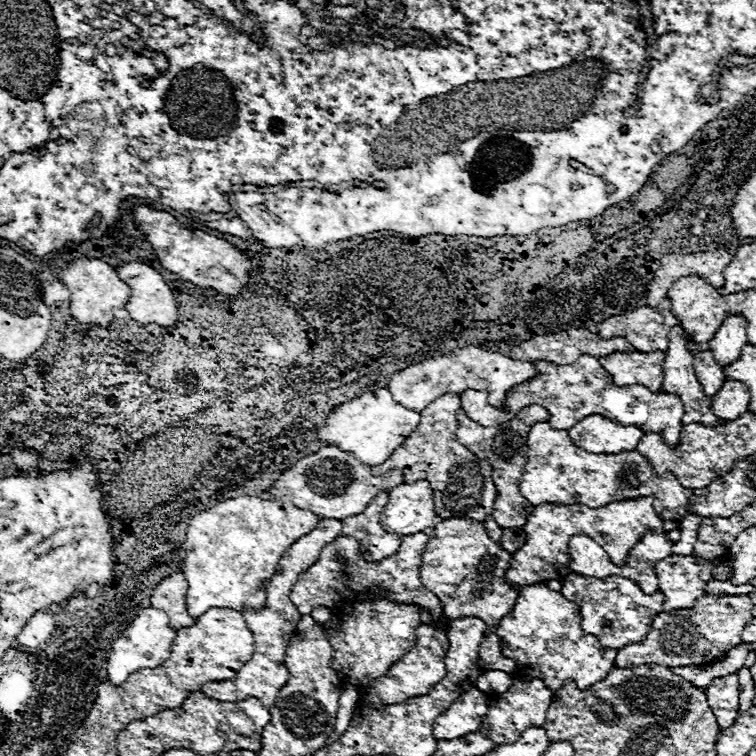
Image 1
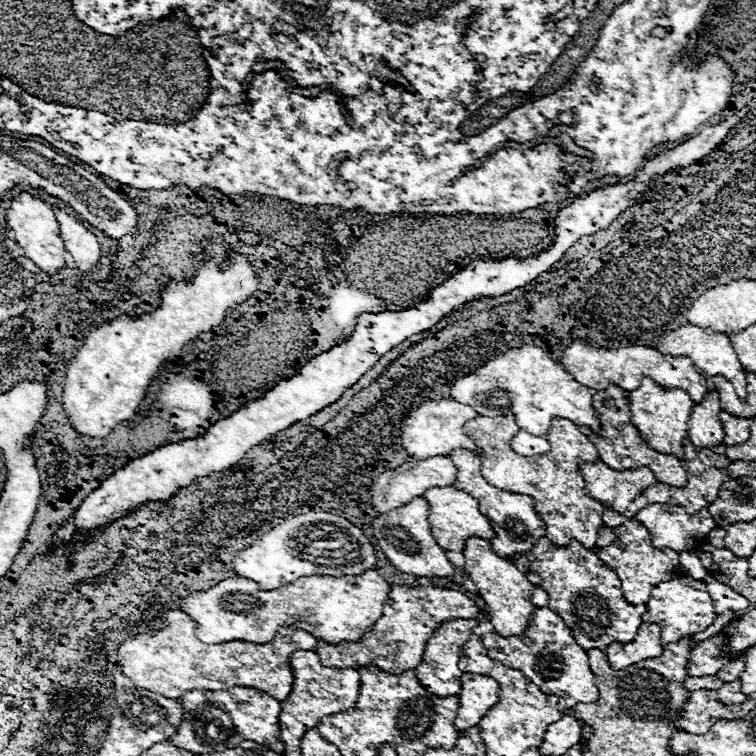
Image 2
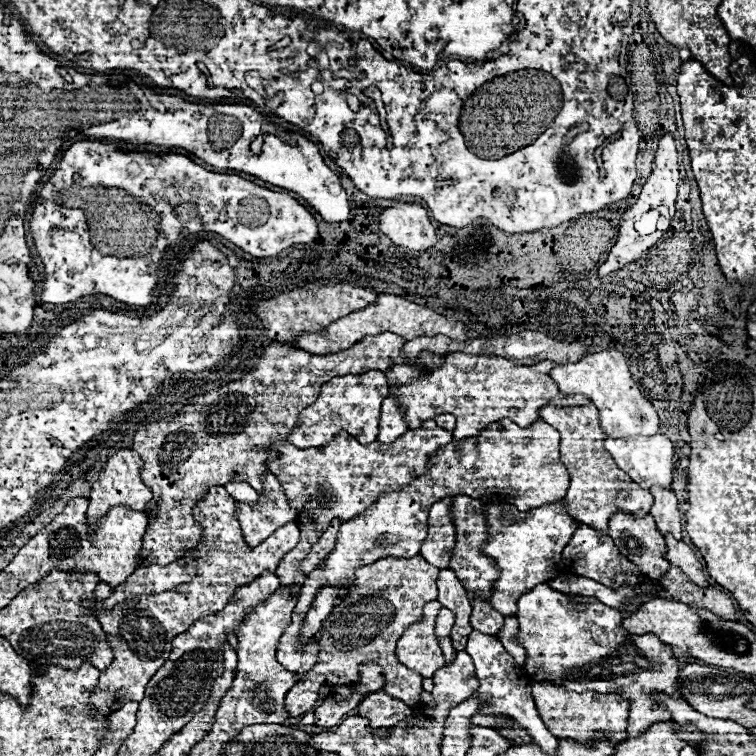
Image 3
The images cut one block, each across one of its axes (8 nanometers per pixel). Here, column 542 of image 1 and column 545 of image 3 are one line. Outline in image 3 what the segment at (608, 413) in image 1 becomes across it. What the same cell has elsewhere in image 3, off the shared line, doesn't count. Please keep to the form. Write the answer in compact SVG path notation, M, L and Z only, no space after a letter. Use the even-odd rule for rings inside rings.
M454 352L444 358L444 364L430 374L422 374L412 366L394 366L386 372L390 394L402 402L404 420L410 430L422 426L424 420L436 418L438 414L454 414L456 426L454 440L476 436L486 424L492 424L502 418L510 418L518 426L530 426L534 420L540 420L542 406L588 406L590 398L582 394L570 396L560 394L556 382L548 378L548 370L556 366L554 362L540 362L534 366L518 366L500 356L480 356Z

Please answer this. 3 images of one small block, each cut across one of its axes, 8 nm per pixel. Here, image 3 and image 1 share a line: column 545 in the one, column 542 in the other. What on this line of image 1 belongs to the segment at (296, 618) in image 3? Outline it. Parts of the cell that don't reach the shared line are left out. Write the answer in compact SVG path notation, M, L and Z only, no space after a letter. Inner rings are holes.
M536 422L528 432L528 462L522 470L520 490L532 506L556 502L600 508L610 502L654 496L656 514L660 514L662 520L674 522L686 514L688 498L692 494L692 490L680 486L672 472L658 476L650 462L636 450L624 454L588 454L570 440L566 430L554 430L546 422Z

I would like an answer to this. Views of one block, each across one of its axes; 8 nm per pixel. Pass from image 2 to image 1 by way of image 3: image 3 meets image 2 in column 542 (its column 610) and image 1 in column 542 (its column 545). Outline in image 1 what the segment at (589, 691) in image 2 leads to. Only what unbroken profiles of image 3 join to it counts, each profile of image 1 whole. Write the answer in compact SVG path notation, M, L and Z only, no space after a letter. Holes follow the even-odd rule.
M544 584L526 586L518 592L516 606L498 622L498 634L504 642L504 654L514 658L522 672L540 678L552 692L566 680L574 680L580 690L588 690L614 668L618 650L604 648L580 626L582 614L576 602L566 600L560 592Z

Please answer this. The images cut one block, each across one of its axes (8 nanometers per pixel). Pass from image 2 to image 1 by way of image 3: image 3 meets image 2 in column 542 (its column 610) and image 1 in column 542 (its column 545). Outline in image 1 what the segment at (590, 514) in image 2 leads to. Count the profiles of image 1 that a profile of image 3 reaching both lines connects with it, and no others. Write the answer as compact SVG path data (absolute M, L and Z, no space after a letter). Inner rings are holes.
M538 404L526 406L510 422L504 422L494 428L484 428L484 426L476 424L474 420L470 420L464 410L460 412L458 442L462 442L468 450L472 450L478 458L482 458L482 460L486 458L492 464L492 476L494 476L494 484L498 490L492 518L502 528L522 528L528 514L532 512L532 504L520 494L518 484L520 484L520 476L522 476L522 466L528 462L526 436L534 422L548 422L548 410L544 406L538 406Z

